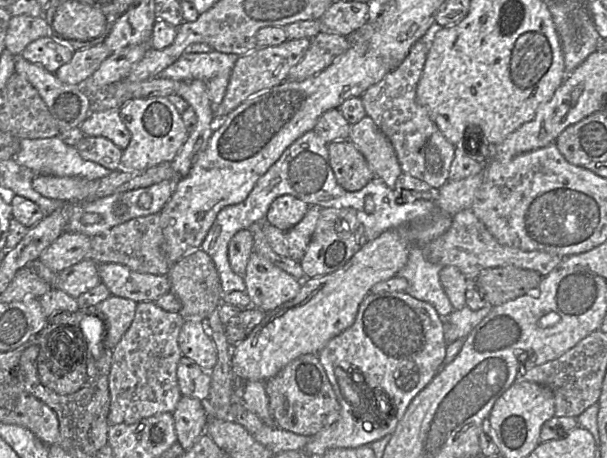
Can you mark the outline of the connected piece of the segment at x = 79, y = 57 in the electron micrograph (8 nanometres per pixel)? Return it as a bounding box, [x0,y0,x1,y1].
[55,42,111,85]

